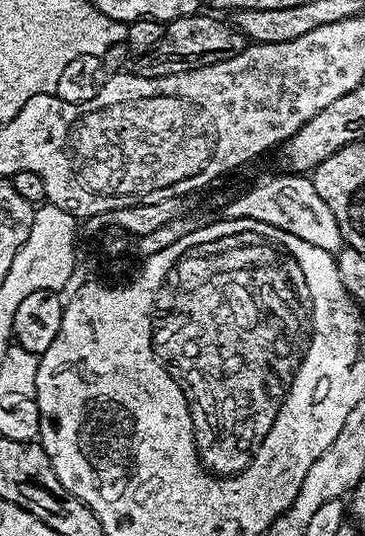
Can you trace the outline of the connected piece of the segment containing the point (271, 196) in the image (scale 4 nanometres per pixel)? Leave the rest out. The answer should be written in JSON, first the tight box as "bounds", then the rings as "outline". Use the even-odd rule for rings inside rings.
{"bounds":[222,174,345,253],"outline":[[[282,174],[241,192],[236,199],[224,205],[222,218],[265,221],[265,225],[273,225],[273,229],[285,229],[285,233],[293,233],[293,237],[301,237],[301,241],[317,245],[317,249],[337,253],[345,244],[341,225],[337,225],[337,217],[333,217],[333,209],[321,201],[317,189],[306,174]]]}

